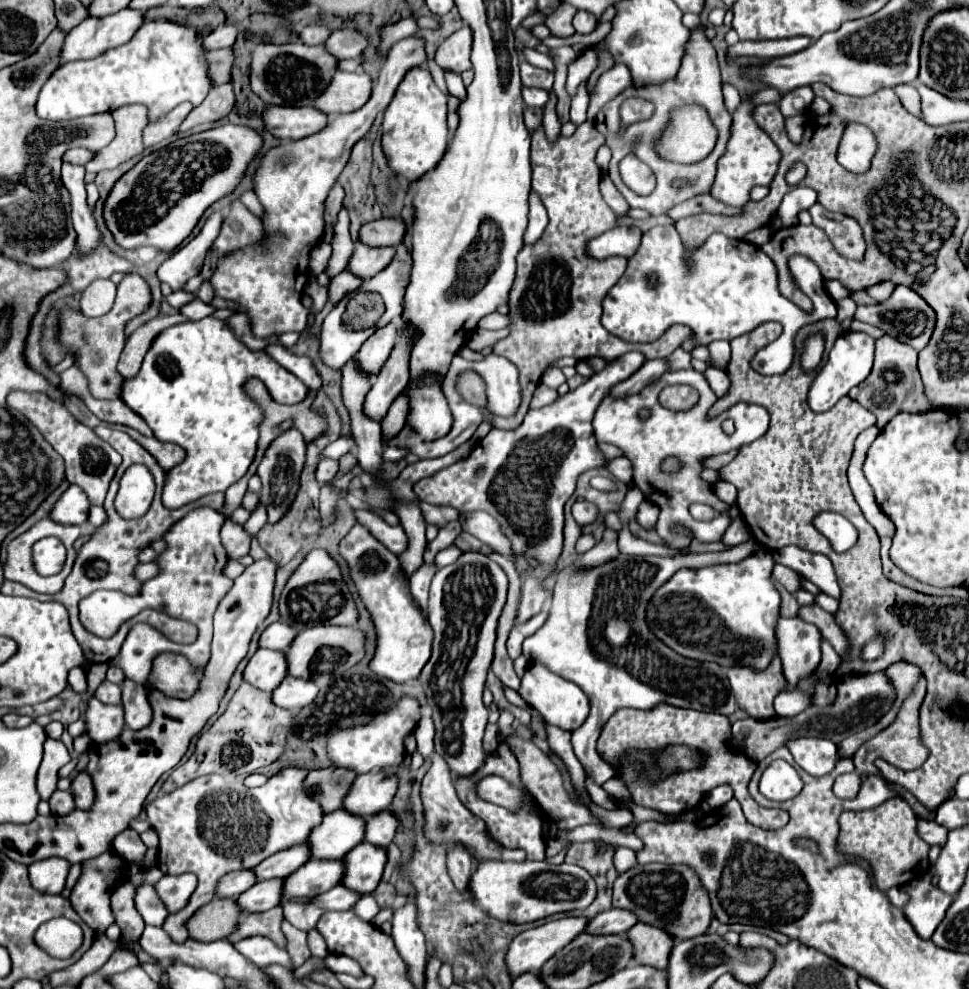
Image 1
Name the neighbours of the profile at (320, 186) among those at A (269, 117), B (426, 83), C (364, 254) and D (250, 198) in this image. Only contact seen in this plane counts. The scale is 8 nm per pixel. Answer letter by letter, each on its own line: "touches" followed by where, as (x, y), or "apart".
A: touches (308, 135)
B: touches (400, 83)
C: apart
D: touches (260, 202)

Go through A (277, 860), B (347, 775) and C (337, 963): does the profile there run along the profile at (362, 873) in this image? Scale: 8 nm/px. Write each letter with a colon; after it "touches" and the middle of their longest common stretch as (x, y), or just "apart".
A: apart
B: apart
C: apart

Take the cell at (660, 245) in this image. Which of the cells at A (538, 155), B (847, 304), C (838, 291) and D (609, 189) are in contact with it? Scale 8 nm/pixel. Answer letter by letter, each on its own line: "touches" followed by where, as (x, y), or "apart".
A: touches (637, 342)
B: touches (837, 311)
C: touches (830, 296)
D: apart

